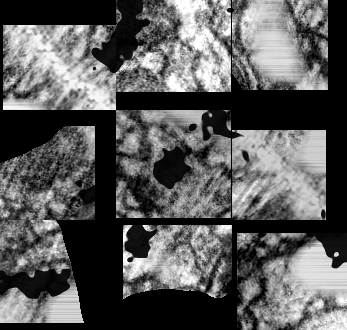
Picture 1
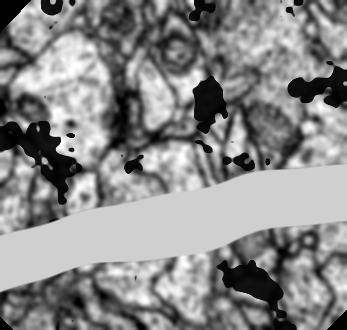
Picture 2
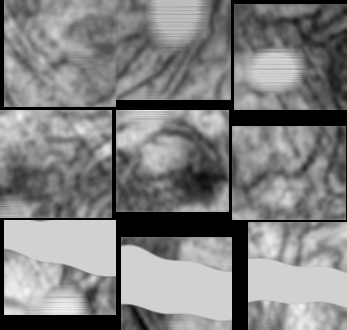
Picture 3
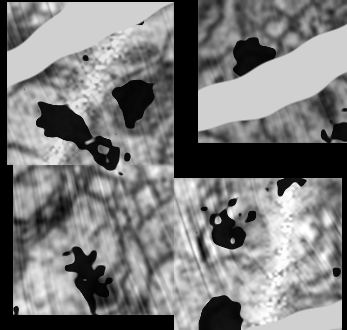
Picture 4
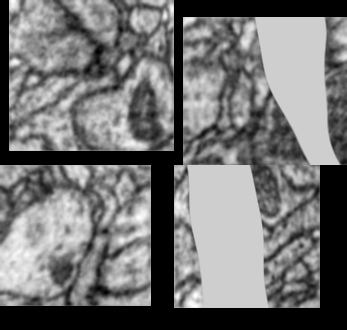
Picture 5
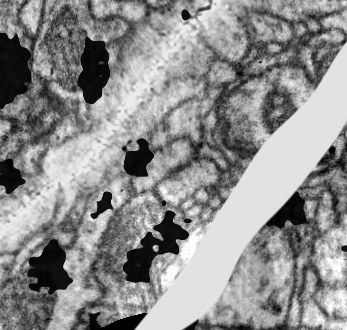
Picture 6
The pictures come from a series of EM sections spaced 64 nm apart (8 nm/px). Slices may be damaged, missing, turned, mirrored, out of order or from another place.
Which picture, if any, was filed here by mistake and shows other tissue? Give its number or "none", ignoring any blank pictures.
1

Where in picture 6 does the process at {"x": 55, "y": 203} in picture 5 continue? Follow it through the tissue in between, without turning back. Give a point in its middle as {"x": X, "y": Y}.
{"x": 252, "y": 285}

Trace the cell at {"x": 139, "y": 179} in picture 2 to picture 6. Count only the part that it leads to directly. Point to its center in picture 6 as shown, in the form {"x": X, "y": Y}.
{"x": 269, "y": 112}

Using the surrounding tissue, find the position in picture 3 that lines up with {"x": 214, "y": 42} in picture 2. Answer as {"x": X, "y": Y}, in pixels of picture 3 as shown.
{"x": 60, "y": 184}

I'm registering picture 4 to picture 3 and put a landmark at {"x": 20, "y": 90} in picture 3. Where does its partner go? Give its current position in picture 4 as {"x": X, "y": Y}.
{"x": 180, "y": 287}

